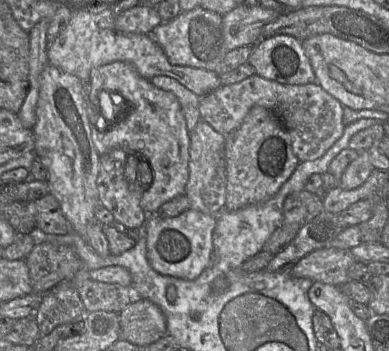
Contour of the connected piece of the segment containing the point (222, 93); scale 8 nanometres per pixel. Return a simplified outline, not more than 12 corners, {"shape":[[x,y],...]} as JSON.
{"shape":[[256,74],[201,97],[226,137],[254,106],[271,110],[300,162],[345,130],[342,104],[318,83]]}

